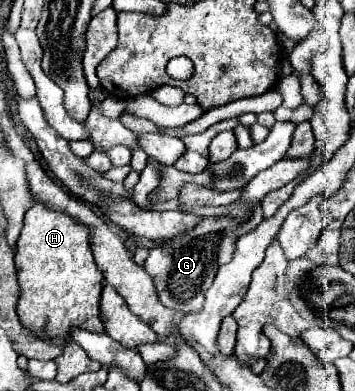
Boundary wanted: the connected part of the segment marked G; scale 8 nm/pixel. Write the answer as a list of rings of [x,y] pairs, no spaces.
[[[205,218],[193,230],[189,230],[187,234],[177,236],[169,242],[163,242],[161,246],[157,246],[149,252],[149,258],[145,260],[145,270],[153,278],[159,300],[161,300],[163,306],[179,310],[183,314],[193,314],[195,310],[203,310],[205,292],[209,290],[209,286],[211,286],[211,282],[213,282],[213,278],[219,270],[219,264],[227,264],[231,260],[231,254],[235,252],[235,242],[237,242],[235,228],[237,226],[239,226],[239,222],[233,220],[233,218]]]

